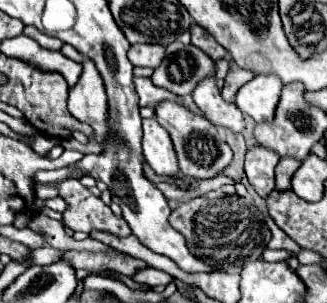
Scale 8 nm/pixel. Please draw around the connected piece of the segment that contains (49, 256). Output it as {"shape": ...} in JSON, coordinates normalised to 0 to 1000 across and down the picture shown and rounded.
{"shape":[[[128,812],[128,818],[116,818],[116,825],[98,825],[92,832],[92,871],[165,871],[165,865],[177,865],[183,851],[190,851],[190,825],[165,825],[165,818],[153,818],[153,812]]]}

